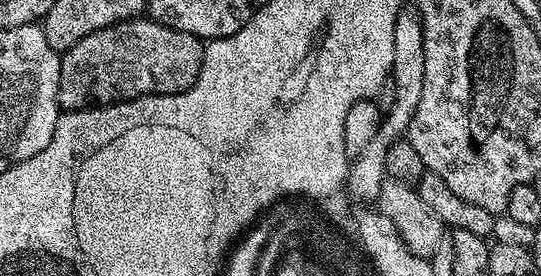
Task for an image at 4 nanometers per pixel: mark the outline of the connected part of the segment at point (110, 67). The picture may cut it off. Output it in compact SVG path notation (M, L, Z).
M150 17L126 19L109 25L97 33L89 33L77 45L62 52L59 64L59 88L57 97L63 111L83 111L87 107L101 107L108 103L123 103L127 99L136 99L142 95L172 95L187 91L197 81L203 64L204 40L173 29L169 25Z

